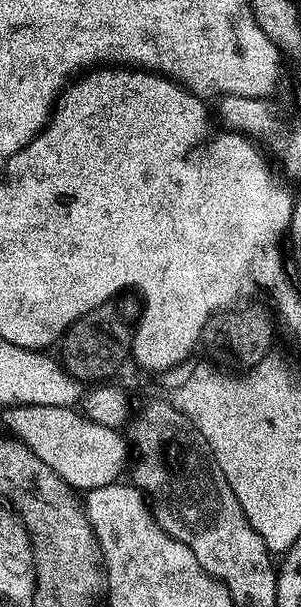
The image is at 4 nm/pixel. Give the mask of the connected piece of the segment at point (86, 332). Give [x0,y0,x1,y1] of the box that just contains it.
[60,292,142,384]

